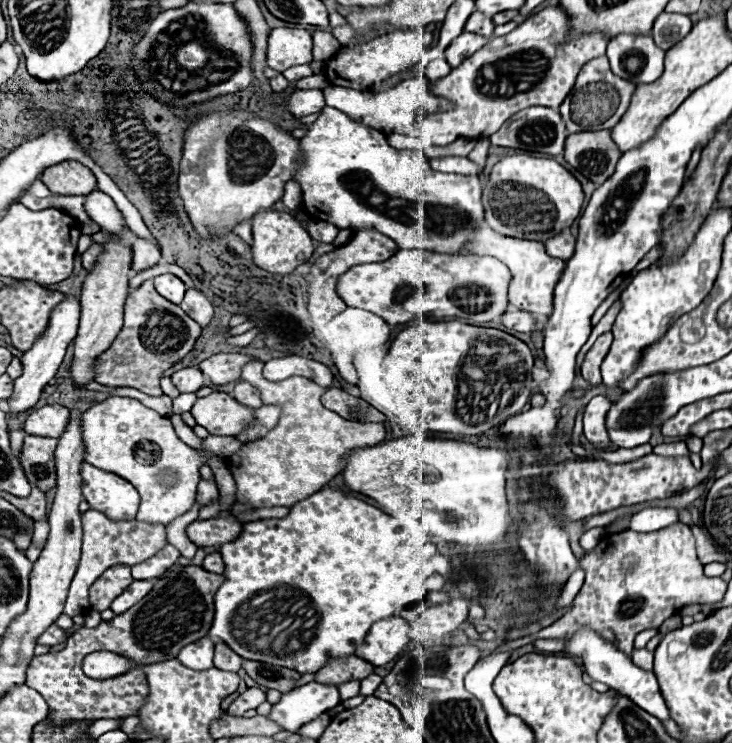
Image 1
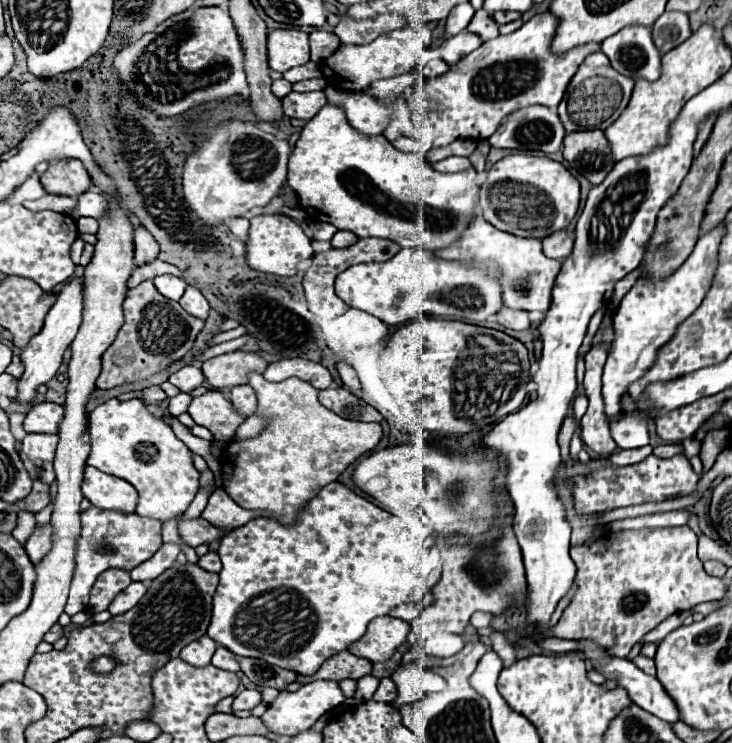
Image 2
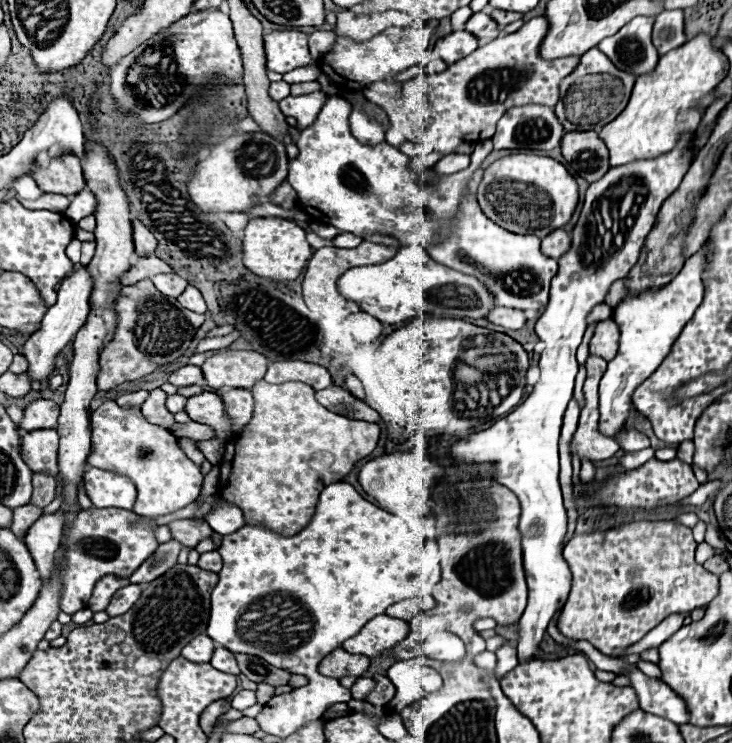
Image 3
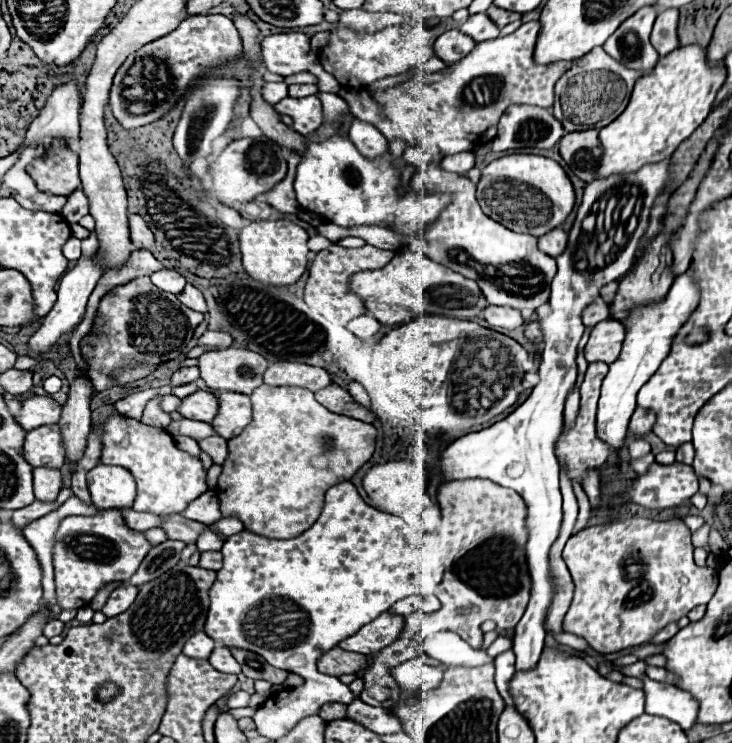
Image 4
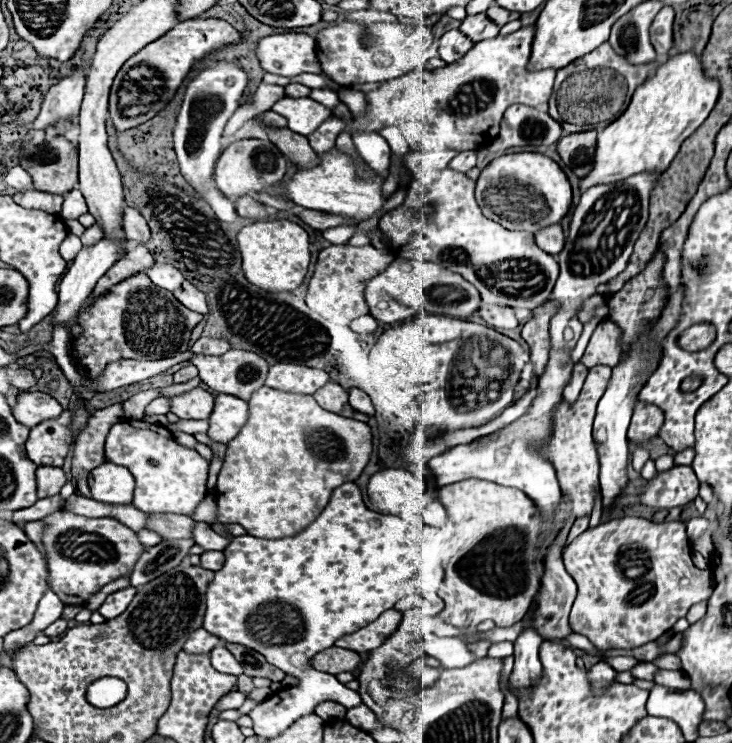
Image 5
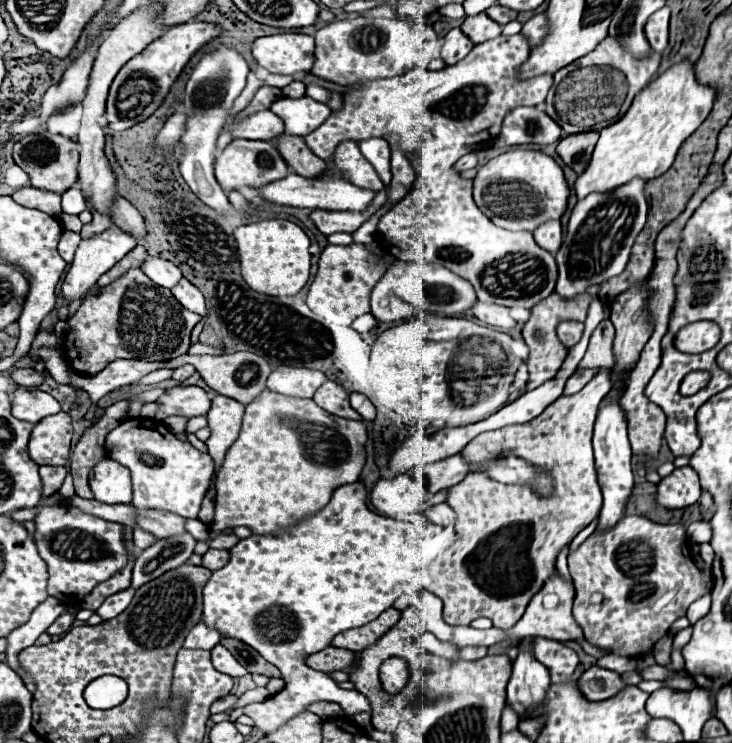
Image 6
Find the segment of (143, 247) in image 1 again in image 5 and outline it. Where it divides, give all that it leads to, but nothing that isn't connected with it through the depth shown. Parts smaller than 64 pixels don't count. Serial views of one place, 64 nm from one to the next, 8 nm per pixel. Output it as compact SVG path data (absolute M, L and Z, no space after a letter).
M124 206L124 210L122 210L122 230L124 230L126 238L130 238L132 242L144 244L150 240L150 228L148 228L144 216L130 206Z

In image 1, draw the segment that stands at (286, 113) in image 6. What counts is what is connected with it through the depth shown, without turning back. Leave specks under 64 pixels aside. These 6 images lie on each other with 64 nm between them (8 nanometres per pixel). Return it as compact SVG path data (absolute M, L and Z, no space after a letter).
M296 90L286 100L286 106L290 114L302 118L302 116L320 112L326 106L326 102L324 102L322 90Z

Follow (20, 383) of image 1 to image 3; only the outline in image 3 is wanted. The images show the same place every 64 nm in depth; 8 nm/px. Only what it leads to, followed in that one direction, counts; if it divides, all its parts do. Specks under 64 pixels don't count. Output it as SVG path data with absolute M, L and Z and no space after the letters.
M86 268L74 270L70 276L66 276L62 280L62 284L58 288L58 302L48 308L48 312L44 314L42 326L24 344L24 356L30 362L30 368L28 368L30 380L50 378L50 372L54 368L54 360L56 360L58 352L76 336L76 332L86 322L86 316L88 316L88 310L90 310L88 298L90 298L90 292L92 292L92 284L94 284L92 276Z

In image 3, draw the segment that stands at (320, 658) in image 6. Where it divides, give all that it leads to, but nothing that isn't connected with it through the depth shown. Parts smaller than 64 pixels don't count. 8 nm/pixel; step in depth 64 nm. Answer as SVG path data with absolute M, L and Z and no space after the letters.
M338 648L330 652L318 666L320 674L330 678L342 678L342 676L362 676L370 666L370 660L360 654L348 654L346 650Z

